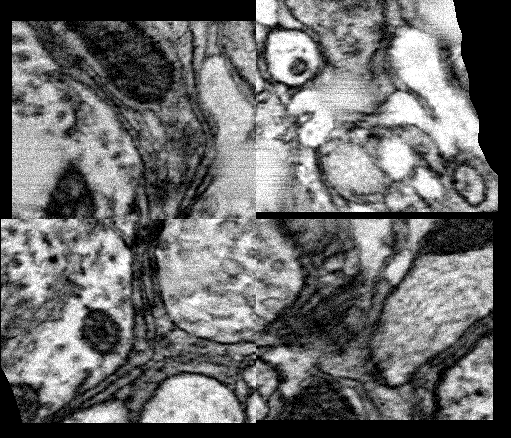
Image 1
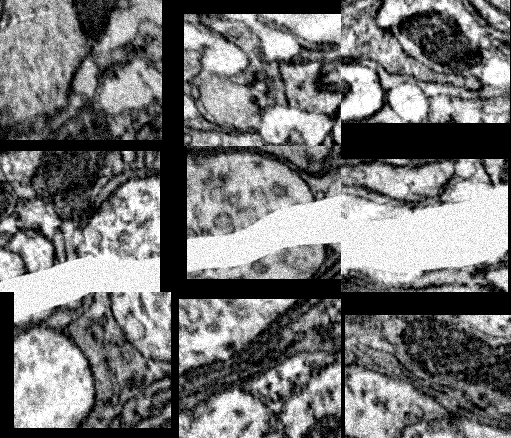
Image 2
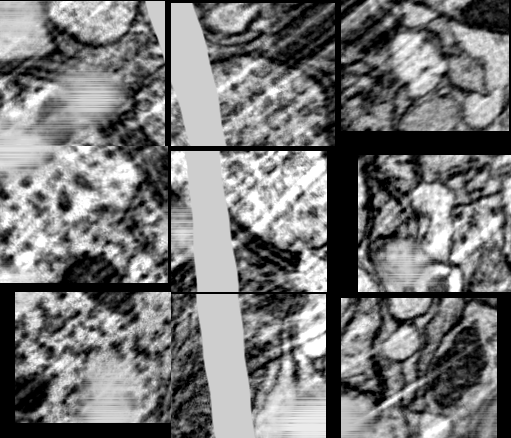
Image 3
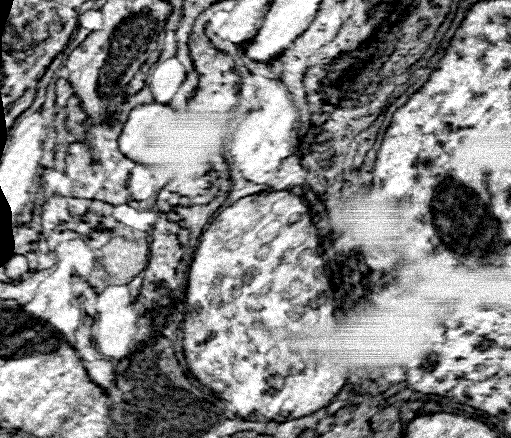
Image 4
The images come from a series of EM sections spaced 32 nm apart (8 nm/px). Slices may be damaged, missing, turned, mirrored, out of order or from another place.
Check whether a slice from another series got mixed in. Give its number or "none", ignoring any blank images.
none

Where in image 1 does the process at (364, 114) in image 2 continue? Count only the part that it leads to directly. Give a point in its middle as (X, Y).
(291, 58)

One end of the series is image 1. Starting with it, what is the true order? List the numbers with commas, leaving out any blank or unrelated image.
1, 2, 3, 4

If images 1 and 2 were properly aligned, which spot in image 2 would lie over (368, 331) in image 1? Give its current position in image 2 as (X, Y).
(45, 133)

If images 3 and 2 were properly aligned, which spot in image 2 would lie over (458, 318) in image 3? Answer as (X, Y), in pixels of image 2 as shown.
(385, 36)

